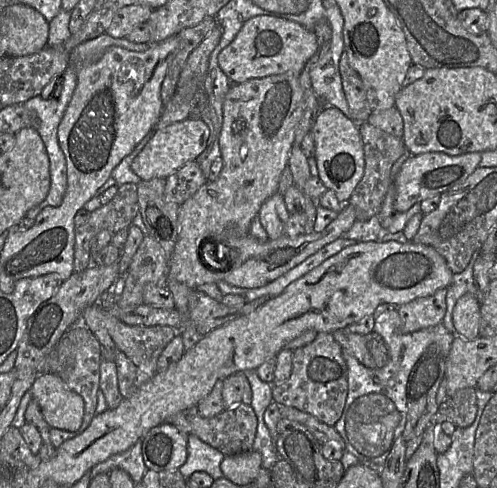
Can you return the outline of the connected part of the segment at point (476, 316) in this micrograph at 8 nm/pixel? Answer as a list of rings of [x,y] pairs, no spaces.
[[[467,293],[457,300],[453,310],[453,325],[456,336],[466,340],[479,337],[480,303],[475,295]]]

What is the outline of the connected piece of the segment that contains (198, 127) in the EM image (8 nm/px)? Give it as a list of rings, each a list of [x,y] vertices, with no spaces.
[[[187,118],[164,127],[157,127],[141,152],[131,163],[132,171],[141,180],[167,178],[187,162],[196,160],[207,145],[209,128],[201,118]]]

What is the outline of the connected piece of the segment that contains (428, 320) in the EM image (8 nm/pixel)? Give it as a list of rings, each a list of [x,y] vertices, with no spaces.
[[[447,288],[431,296],[421,297],[398,307],[400,333],[413,333],[442,323],[446,313]]]

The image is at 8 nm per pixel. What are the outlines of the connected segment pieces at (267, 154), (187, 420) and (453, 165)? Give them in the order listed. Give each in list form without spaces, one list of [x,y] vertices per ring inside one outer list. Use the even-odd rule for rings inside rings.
[[[282,73],[262,78],[250,79],[239,84],[232,84],[223,102],[223,123],[219,137],[219,148],[223,160],[223,168],[215,180],[207,181],[195,194],[180,205],[178,212],[178,234],[173,253],[169,259],[165,280],[173,279],[186,284],[191,290],[206,284],[223,281],[225,272],[211,271],[209,261],[217,255],[219,242],[229,237],[241,237],[250,233],[250,225],[258,215],[262,204],[278,192],[281,174],[288,165],[291,148],[294,144],[295,132],[304,111],[304,92],[300,86],[299,75]],[[202,241],[210,243],[203,251],[203,259],[199,252]]]
[[[242,402],[210,418],[202,417],[199,414],[198,407],[193,406],[176,414],[171,419],[171,423],[187,434],[197,436],[225,456],[252,450],[257,432],[256,414],[251,405]]]
[[[428,152],[412,155],[402,164],[393,181],[396,186],[395,210],[406,212],[414,204],[433,196],[441,196],[444,192],[464,182],[479,167],[481,153],[471,152],[450,156],[442,152]]]

